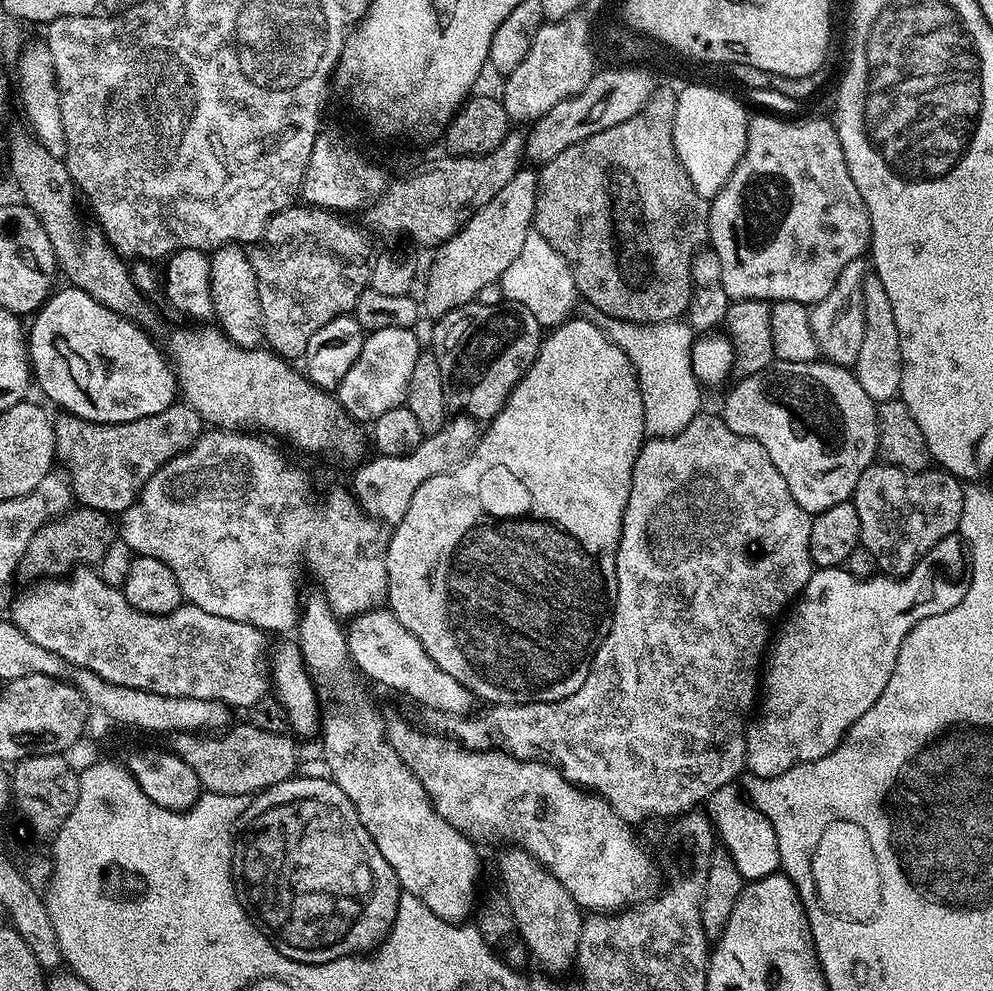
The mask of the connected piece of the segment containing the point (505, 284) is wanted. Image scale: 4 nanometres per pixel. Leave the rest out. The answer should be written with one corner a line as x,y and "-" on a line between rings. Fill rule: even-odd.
535,230
528,232
518,258
514,258
498,283
505,299
530,310
542,328
563,323
573,313
572,306
580,296
569,264

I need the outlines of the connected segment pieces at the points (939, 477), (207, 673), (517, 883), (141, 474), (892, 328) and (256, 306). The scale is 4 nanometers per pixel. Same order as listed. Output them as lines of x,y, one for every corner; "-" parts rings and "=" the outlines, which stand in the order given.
874,462
866,470
862,470
862,478
858,478
858,486
852,491
850,503
858,510
860,522
860,543
870,554
874,554
877,569
885,576
902,577
942,538
957,535
962,518
962,502
964,501
965,485
960,477
953,476
936,466
929,466
922,472
902,470
893,464
=
80,566
63,578
45,578
28,586
12,604
12,623
30,638
30,642
38,642
38,646
66,658
75,668
90,670
98,674
98,678
118,686
174,698
217,700
232,710
247,710
258,698
269,695
270,668
266,654
264,658
268,644
264,641
267,640
265,633
259,628
218,614
206,614
206,610
190,603
165,616
134,610
121,589
111,588
99,571
90,569
=
508,846
500,856
500,884
504,887
503,899
508,901
508,908
512,912
514,922
518,926
520,936
528,946
528,951
548,972
564,972
576,962
578,942
582,938
582,926
586,916
579,904
574,902
570,890
554,878
554,874
547,872
540,863
524,848
=
185,402
174,403
158,414
121,424
95,424
77,416
60,414
60,417
57,415
54,420
56,459
66,469
68,479
72,482
72,493
83,507
109,514
123,514
139,498
148,479
167,460
173,460
180,452
191,448
205,428
206,424
198,413
=
874,274
864,277
864,313
866,330
862,333
862,350
858,350
854,371
858,382
862,382
862,390
866,390
866,394
870,394
877,405
882,405
900,395
902,350
898,338
898,322
894,322
894,310
890,307
886,286
=
224,244
209,257
209,280
213,317
217,327
241,348
256,348
263,343
262,306
258,299
257,276
251,257
238,244

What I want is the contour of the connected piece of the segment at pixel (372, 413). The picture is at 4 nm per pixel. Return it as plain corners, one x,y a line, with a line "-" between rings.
395,328
365,335
362,354
358,354
358,362
350,366
338,389
338,403
353,421
371,422
386,414
386,410
394,410
404,404
414,362
418,362
418,354
422,351
416,334
411,328

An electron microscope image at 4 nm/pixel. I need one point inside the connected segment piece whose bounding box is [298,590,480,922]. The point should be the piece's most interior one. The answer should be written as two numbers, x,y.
433,861

